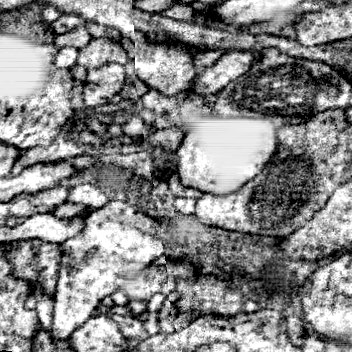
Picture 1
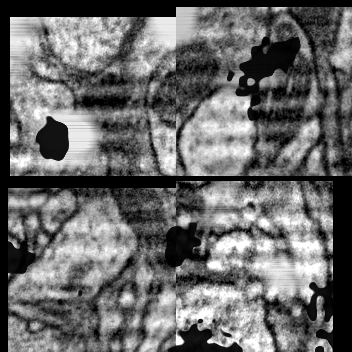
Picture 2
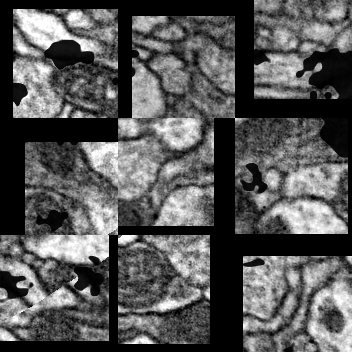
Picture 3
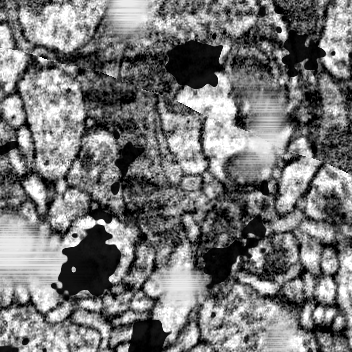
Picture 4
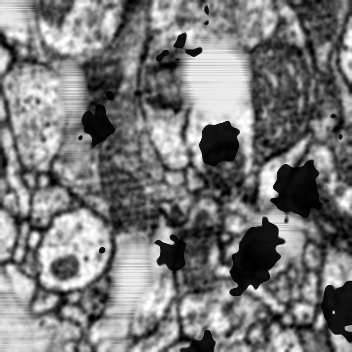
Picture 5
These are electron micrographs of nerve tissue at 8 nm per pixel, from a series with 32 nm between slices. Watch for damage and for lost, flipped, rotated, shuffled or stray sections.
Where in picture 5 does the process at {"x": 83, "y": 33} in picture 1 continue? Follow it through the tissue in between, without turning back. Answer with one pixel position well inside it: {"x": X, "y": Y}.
{"x": 309, "y": 287}

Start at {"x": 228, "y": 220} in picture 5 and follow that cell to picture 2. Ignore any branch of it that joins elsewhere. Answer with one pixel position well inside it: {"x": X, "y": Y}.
{"x": 224, "y": 220}

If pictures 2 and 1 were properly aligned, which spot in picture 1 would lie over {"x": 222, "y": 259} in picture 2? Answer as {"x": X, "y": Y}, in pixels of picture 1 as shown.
{"x": 94, "y": 89}

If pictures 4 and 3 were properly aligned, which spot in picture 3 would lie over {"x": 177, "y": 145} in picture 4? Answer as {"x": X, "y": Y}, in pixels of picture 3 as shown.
{"x": 310, "y": 174}

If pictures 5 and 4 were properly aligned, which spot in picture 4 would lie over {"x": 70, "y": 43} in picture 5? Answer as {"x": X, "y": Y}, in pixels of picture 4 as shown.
{"x": 51, "y": 37}

